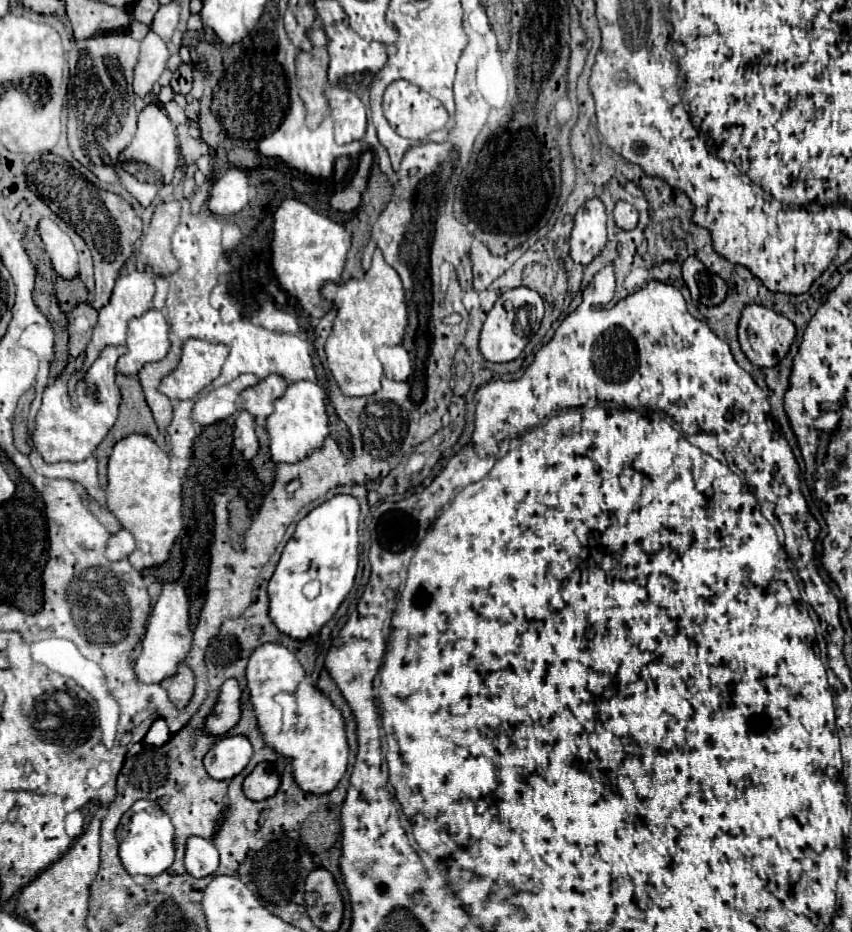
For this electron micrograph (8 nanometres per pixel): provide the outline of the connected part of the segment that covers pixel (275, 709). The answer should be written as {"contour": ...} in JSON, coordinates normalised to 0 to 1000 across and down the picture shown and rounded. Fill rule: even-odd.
{"contour":[[[325,690],[306,692],[292,705],[290,737],[295,741],[295,754],[299,759],[309,793],[325,808],[330,808],[339,814],[339,819],[344,821],[344,834],[346,834],[349,842],[358,851],[370,851],[370,853],[379,853],[379,851],[386,851],[388,847],[393,847],[393,842],[405,832],[407,812],[410,812],[405,771],[403,771],[400,763],[388,754],[388,750],[381,744],[377,744],[372,739],[372,735],[360,731],[358,718],[351,711],[351,707],[332,692],[325,692]]]}

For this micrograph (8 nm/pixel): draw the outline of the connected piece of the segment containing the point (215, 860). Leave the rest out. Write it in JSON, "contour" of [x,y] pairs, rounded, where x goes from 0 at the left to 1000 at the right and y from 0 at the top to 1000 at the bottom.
{"contour":[[[222,898],[217,911],[217,932],[229,943],[250,939],[257,930],[257,913],[248,902],[236,898]]]}

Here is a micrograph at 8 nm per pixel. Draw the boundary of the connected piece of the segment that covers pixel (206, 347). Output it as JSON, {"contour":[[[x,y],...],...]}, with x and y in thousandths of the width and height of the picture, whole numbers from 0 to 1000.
{"contour":[[[222,364],[215,370],[215,383],[205,398],[201,398],[191,411],[189,422],[201,430],[227,428],[259,400],[259,392],[266,385],[266,370],[250,370],[234,364]]]}

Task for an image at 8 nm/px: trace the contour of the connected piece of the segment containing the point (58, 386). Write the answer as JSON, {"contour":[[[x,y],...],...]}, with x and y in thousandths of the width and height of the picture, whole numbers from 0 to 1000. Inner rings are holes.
{"contour":[[[123,372],[116,385],[102,398],[100,407],[90,413],[90,428],[79,424],[79,413],[72,411],[74,407],[67,407],[60,415],[53,417],[50,435],[43,443],[43,458],[39,465],[39,475],[50,495],[100,495],[123,471],[140,443],[142,422],[135,411],[135,389],[144,379],[147,372]]]}

